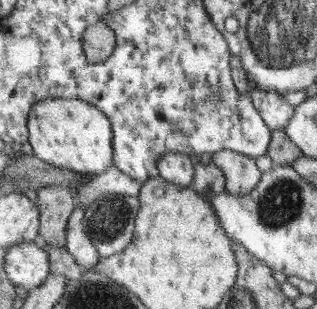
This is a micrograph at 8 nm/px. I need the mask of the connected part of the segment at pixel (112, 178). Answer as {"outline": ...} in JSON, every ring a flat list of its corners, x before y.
{"outline":[[114,164,107,172,96,175,87,187,83,187,75,193,76,204,85,205,85,208,89,208,91,203,108,192,138,197,139,192,141,192,140,186,143,186,143,182,131,178]]}

